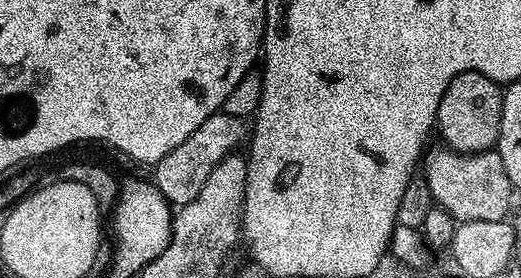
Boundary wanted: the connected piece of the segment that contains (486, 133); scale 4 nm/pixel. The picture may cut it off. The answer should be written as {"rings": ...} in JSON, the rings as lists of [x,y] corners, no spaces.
{"rings":[[[476,70],[458,74],[449,88],[445,88],[445,96],[441,96],[437,108],[435,124],[437,134],[443,137],[442,145],[458,154],[476,154],[492,149],[498,143],[501,132],[503,91],[500,83],[489,80],[489,76]]]}

